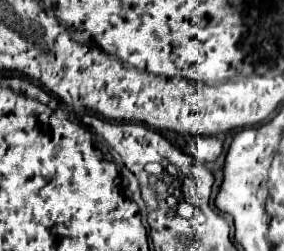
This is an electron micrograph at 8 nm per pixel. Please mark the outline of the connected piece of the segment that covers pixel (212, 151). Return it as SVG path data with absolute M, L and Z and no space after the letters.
M195 136L195 151L193 155L199 159L199 161L215 161L221 151L223 151L223 145L217 137L201 137Z

